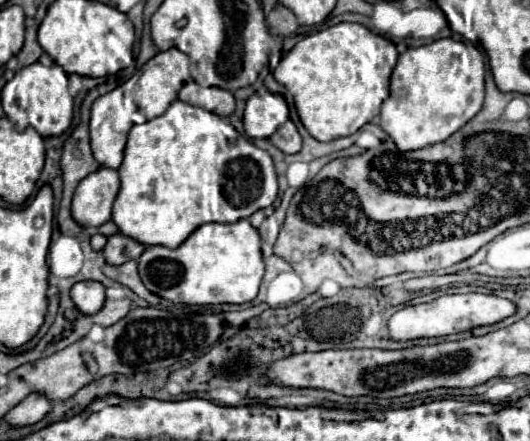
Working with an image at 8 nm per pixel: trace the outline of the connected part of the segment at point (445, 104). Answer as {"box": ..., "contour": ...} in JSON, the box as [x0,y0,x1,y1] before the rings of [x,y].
{"box":[379,39,485,151],"contour":[[[439,39],[439,41],[433,41],[431,45],[411,47],[399,55],[397,67],[393,69],[393,75],[391,75],[391,93],[383,101],[381,113],[379,113],[379,125],[395,141],[397,149],[413,151],[433,143],[441,143],[481,111],[483,73],[485,73],[483,59],[485,57],[473,43],[467,41],[465,45],[463,41],[455,41],[455,39]]]}

